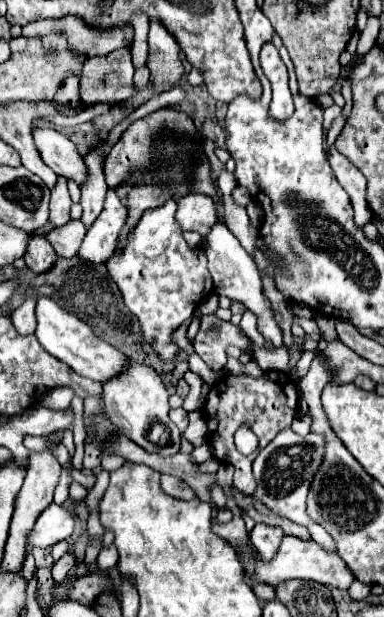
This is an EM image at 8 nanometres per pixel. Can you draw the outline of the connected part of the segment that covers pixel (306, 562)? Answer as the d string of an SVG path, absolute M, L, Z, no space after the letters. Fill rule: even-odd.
M285 536L277 554L275 554L275 558L269 564L259 562L259 556L257 556L257 560L255 560L255 580L265 582L269 586L277 586L277 582L285 582L285 580L291 580L291 578L313 580L313 582L321 582L321 584L335 586L335 588L345 588L345 590L355 580L349 566L343 562L343 558L337 552L327 552L315 540Z

